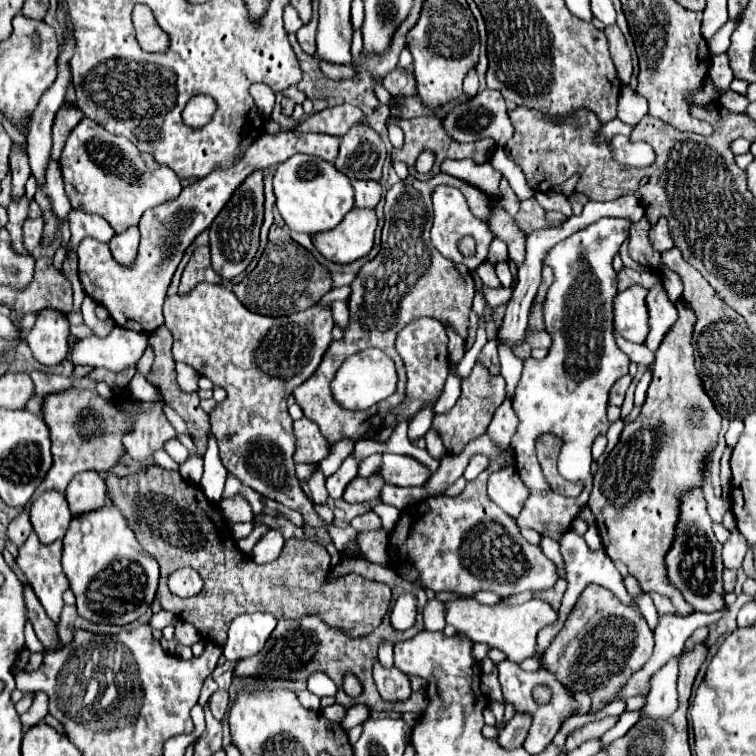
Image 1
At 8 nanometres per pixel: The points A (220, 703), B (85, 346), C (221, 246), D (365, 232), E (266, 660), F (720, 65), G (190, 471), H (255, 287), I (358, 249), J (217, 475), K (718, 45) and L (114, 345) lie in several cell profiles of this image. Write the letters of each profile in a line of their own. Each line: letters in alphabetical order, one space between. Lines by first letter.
A
B L
C
D I
E
F
G
H
J
K

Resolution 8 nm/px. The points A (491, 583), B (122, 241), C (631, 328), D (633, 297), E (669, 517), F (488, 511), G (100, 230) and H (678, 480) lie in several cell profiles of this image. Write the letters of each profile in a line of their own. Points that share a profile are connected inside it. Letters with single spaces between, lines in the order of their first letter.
A F
B
C D
E H
G

